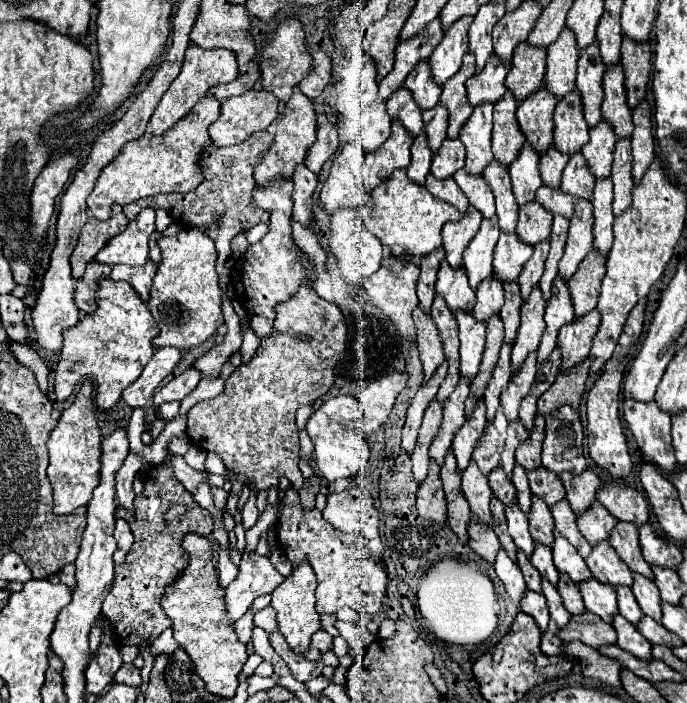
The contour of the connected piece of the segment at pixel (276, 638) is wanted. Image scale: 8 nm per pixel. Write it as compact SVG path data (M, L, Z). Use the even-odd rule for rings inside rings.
M275 632L275 634L269 634L269 642L273 646L273 650L285 660L285 664L289 666L289 670L293 672L293 676L299 680L299 682L309 682L317 676L323 674L323 662L309 662L301 656L297 656L287 644L285 644L285 638L281 636L281 632Z

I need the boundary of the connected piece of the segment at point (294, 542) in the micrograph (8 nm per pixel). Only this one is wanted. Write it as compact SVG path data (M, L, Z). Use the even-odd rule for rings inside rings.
M287 490L285 498L281 500L281 514L275 532L279 548L293 568L307 560L317 574L319 586L315 596L319 614L335 614L343 606L369 614L375 614L381 608L389 582L385 564L373 560L367 546L359 546L359 536L335 530L327 520L323 520L317 508L303 512L299 504L299 494L295 490Z

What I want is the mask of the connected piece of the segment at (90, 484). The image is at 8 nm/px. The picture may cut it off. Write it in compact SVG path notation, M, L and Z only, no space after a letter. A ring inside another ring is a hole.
M85 380L77 392L75 402L63 410L57 428L51 432L47 448L49 448L49 468L47 476L53 486L55 496L55 514L71 514L79 506L87 506L93 488L99 484L101 470L101 430L93 412L93 382Z

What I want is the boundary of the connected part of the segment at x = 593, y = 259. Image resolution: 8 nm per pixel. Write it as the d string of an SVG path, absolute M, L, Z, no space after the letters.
M589 252L581 260L577 272L569 278L569 292L575 306L575 316L581 318L597 306L597 296L601 288L601 276L605 276L605 256Z

